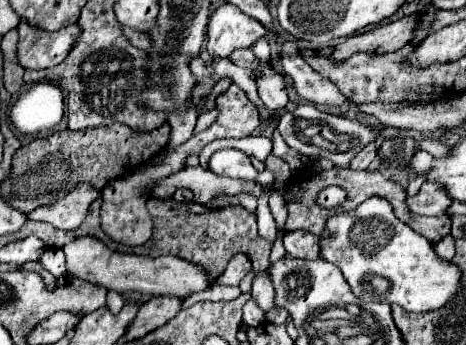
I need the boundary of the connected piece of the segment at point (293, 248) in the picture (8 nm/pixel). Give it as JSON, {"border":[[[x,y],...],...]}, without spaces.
{"border":[[[307,231],[285,233],[283,243],[285,243],[285,251],[289,257],[301,257],[301,259],[317,259],[319,257],[317,237]]]}

